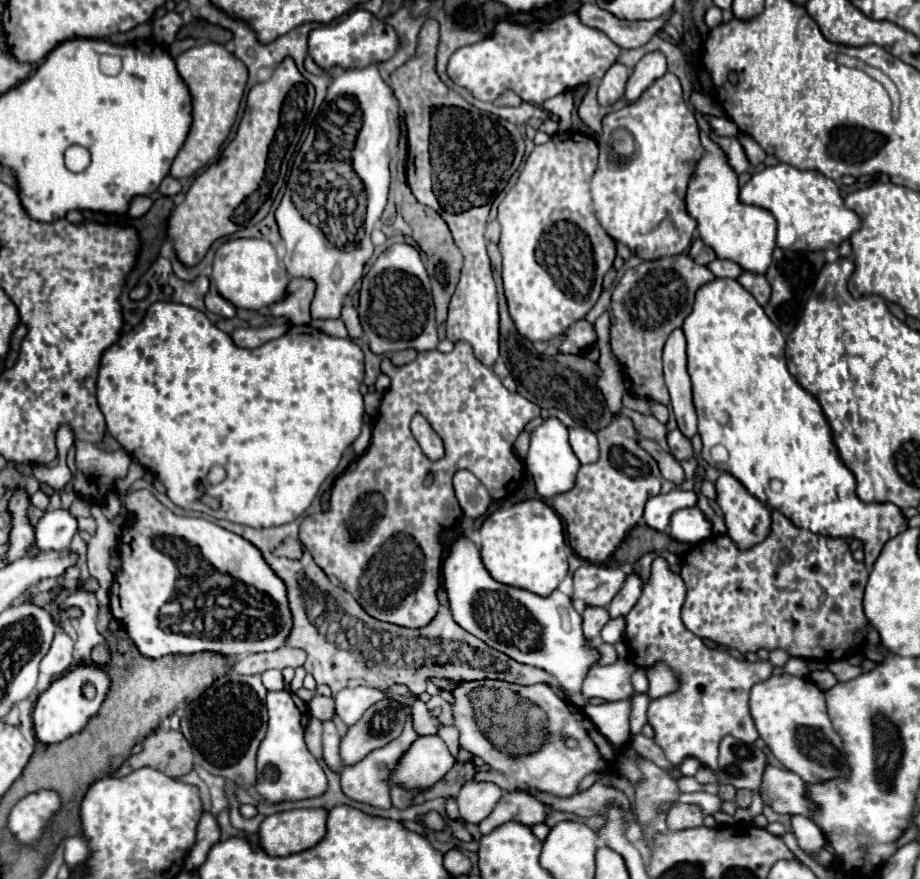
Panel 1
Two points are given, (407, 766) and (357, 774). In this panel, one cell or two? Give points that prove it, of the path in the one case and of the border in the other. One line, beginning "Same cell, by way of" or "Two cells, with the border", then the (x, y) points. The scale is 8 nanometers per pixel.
Two cells, with the border (393, 806), (389, 792), (389, 772), (393, 770), (393, 766), (397, 765), (405, 750), (409, 749), (409, 746), (419, 736)

